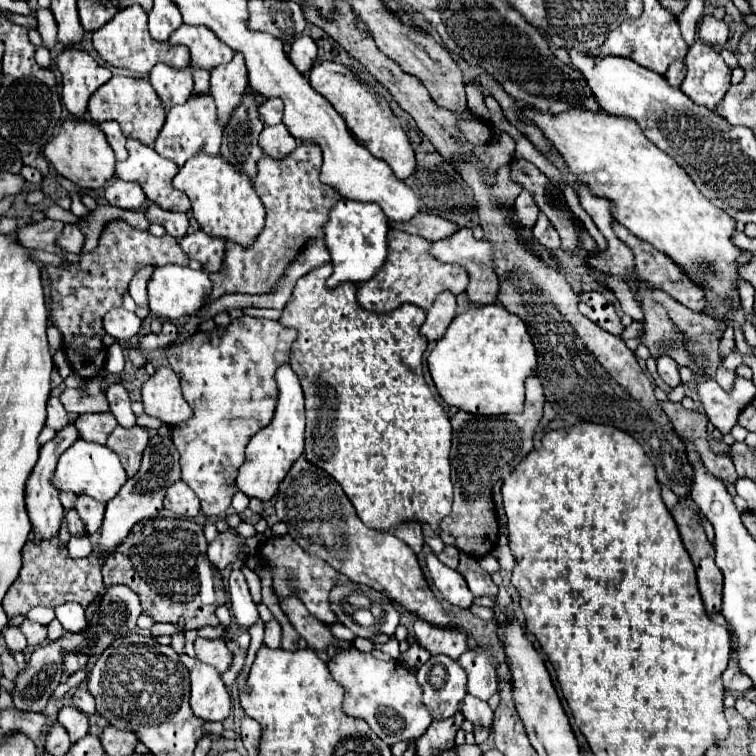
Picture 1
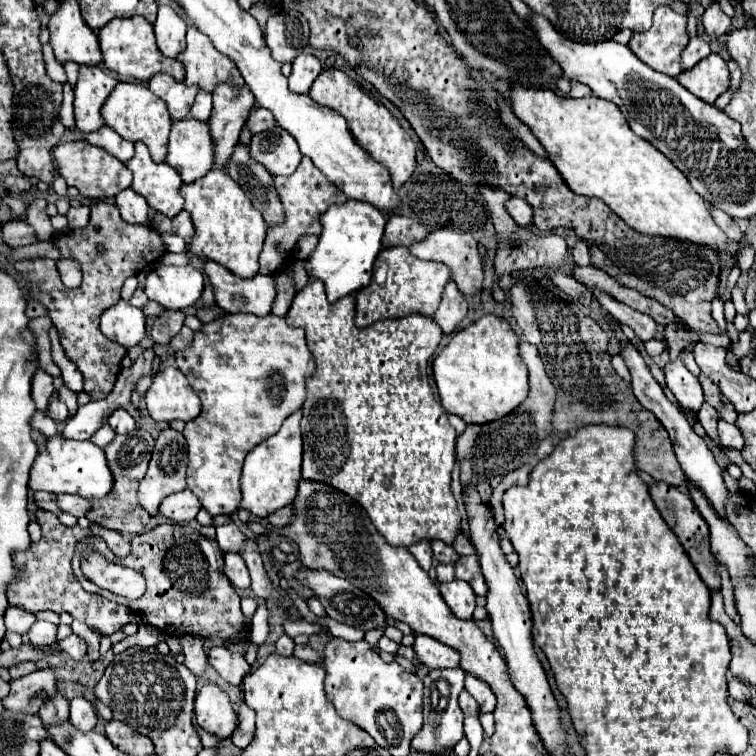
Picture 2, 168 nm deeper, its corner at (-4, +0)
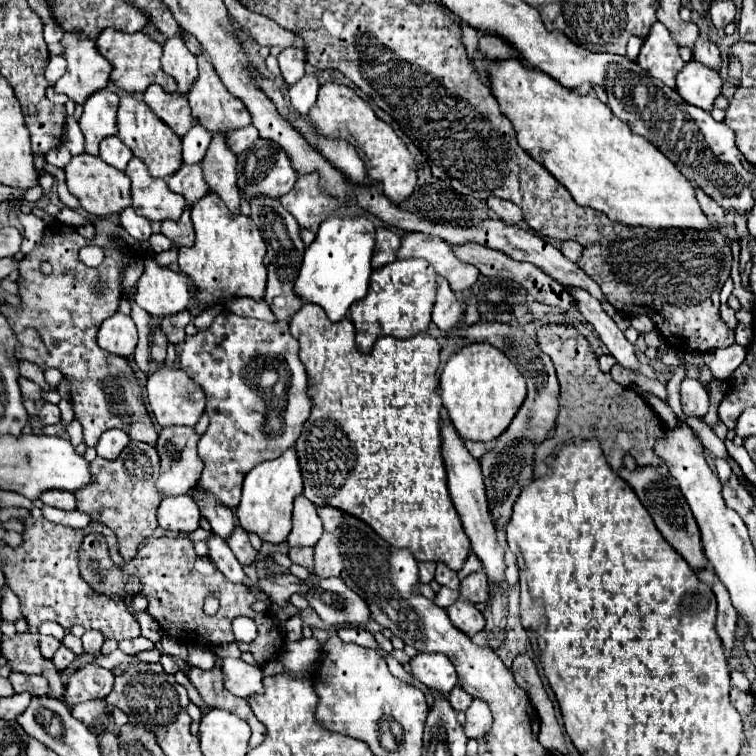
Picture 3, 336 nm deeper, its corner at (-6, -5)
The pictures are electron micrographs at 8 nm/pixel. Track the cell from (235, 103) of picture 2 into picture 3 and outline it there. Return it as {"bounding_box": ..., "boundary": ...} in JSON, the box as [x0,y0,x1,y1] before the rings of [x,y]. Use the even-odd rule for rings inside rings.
{"bounding_box":[202,131,240,213],"boundary":[[[224,131],[212,135],[212,143],[202,161],[202,171],[210,189],[220,195],[232,213],[238,213],[240,197],[236,185],[236,155],[230,153]]]}

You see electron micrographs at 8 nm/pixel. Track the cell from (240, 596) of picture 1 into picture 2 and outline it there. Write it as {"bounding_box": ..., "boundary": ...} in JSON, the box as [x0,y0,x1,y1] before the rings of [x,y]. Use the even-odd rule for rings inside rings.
{"bounding_box":[224,552,250,590],"boundary":[[[224,552],[224,574],[228,576],[228,580],[236,588],[240,588],[240,590],[250,588],[248,568],[246,568],[246,564],[238,552]]]}

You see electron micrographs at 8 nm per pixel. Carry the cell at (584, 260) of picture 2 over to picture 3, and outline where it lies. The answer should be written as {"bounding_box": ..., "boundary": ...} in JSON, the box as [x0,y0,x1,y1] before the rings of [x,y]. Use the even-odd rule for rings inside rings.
{"bounding_box":[560,241,582,263],"boundary":[[[564,241],[560,251],[562,251],[562,255],[564,255],[566,259],[570,259],[572,263],[578,263],[580,257],[582,257],[582,245],[576,243],[576,241]]]}

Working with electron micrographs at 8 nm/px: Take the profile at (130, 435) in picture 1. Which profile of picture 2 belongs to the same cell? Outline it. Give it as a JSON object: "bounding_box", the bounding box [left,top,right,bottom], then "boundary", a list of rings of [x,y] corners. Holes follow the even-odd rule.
{"bounding_box":[86,430,154,534],"boundary":[[[134,430],[130,434],[116,436],[102,450],[106,454],[106,460],[108,460],[108,466],[110,466],[110,472],[114,478],[114,486],[108,492],[108,496],[104,496],[100,500],[98,498],[92,500],[92,510],[88,510],[86,518],[90,522],[96,522],[110,530],[118,530],[122,534],[142,534],[152,516],[138,504],[136,492],[138,492],[140,480],[146,476],[148,462],[150,462],[152,450],[154,450],[154,438],[146,430]]]}

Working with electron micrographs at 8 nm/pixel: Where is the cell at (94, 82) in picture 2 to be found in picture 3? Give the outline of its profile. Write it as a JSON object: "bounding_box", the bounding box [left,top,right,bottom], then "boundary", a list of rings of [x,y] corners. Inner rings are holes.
{"bounding_box":[80,89,118,155],"boundary":[[[98,89],[84,103],[84,113],[80,117],[80,129],[86,137],[86,153],[98,155],[98,143],[104,137],[116,135],[116,111],[118,95],[108,89]]]}

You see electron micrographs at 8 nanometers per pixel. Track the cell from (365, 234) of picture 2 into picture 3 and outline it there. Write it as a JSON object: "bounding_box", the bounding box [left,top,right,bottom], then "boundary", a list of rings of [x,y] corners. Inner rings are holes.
{"bounding_box":[294,217,374,321],"boundary":[[[328,217],[322,221],[314,243],[306,249],[300,275],[294,283],[296,293],[310,301],[322,305],[330,321],[340,321],[348,315],[348,309],[354,301],[362,299],[368,293],[370,275],[372,275],[372,255],[374,255],[374,223],[364,217]]]}

